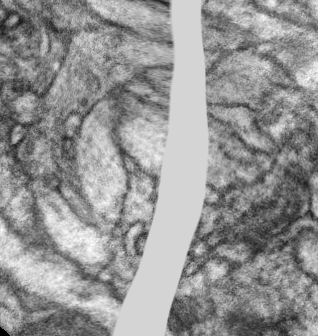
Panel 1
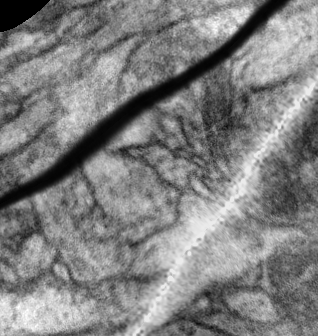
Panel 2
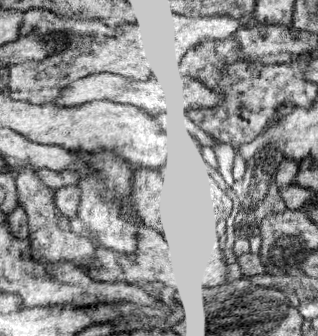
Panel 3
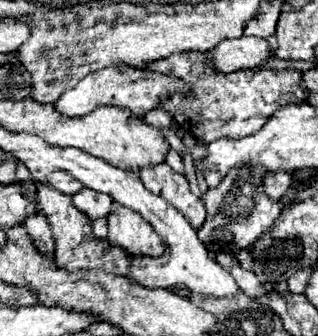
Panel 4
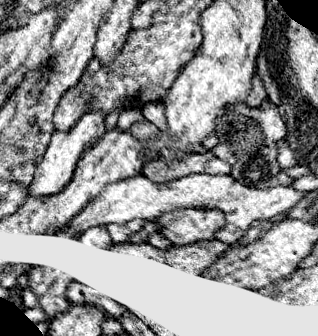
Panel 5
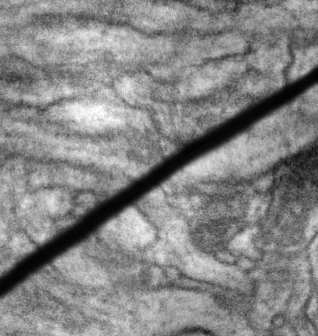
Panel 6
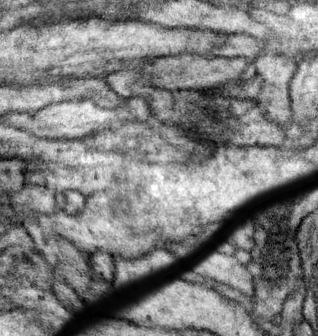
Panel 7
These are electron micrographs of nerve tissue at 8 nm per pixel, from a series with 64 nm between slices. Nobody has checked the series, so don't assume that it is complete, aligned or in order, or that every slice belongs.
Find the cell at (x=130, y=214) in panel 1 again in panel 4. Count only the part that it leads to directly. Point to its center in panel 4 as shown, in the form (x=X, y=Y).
(x=162, y=181)

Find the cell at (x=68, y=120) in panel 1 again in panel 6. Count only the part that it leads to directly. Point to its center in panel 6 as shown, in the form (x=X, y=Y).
(x=57, y=204)

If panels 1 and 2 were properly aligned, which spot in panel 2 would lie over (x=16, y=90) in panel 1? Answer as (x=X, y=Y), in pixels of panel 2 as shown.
(x=20, y=250)

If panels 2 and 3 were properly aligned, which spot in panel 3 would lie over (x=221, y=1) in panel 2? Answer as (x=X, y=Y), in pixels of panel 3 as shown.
(x=299, y=23)

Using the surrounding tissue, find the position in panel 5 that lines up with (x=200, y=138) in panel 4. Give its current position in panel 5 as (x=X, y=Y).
(x=162, y=103)

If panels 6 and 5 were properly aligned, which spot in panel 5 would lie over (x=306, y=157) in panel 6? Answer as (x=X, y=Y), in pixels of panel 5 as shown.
(x=263, y=40)

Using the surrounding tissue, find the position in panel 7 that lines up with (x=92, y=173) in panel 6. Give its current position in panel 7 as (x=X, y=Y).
(x=78, y=173)

